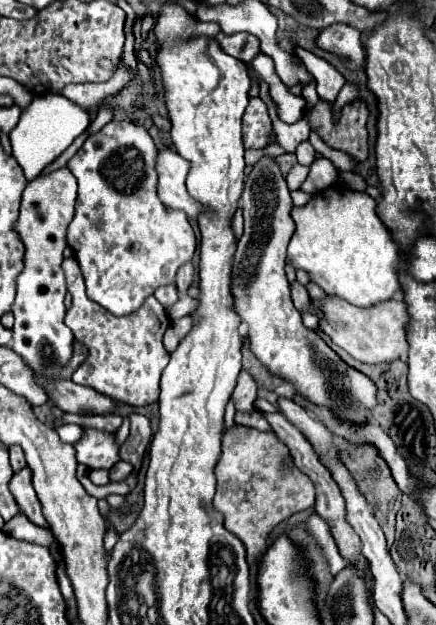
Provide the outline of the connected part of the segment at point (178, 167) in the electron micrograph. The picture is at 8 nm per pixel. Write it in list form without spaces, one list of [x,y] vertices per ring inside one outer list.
[[[159,149],[157,153],[157,193],[159,199],[173,209],[181,209],[189,219],[197,219],[201,205],[189,197],[185,189],[187,177],[187,161],[179,157],[173,149]]]

